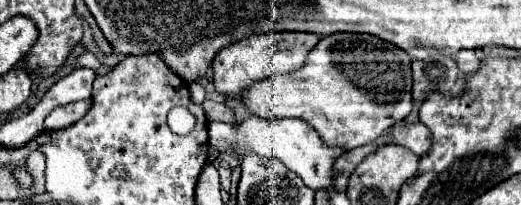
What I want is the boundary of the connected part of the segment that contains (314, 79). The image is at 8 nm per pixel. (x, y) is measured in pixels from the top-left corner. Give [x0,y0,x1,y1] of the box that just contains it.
[242,42,412,150]

